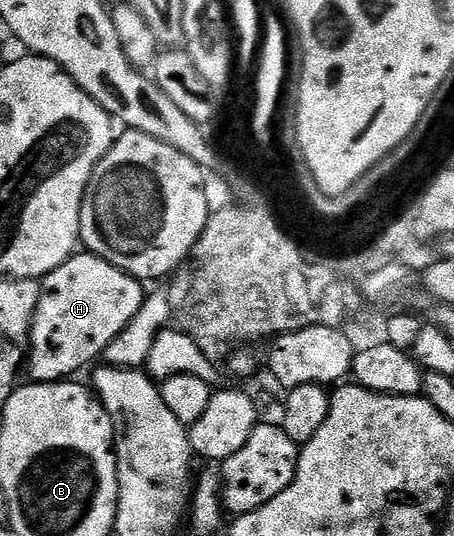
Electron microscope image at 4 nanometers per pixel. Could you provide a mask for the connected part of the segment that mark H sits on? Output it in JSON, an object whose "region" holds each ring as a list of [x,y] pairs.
{"region":[[[87,251],[69,257],[62,267],[48,274],[42,281],[42,292],[32,319],[32,329],[26,338],[26,373],[33,382],[62,381],[76,375],[92,360],[103,358],[106,347],[138,315],[146,296],[146,289],[137,278],[114,267],[106,259],[95,257]]]}

